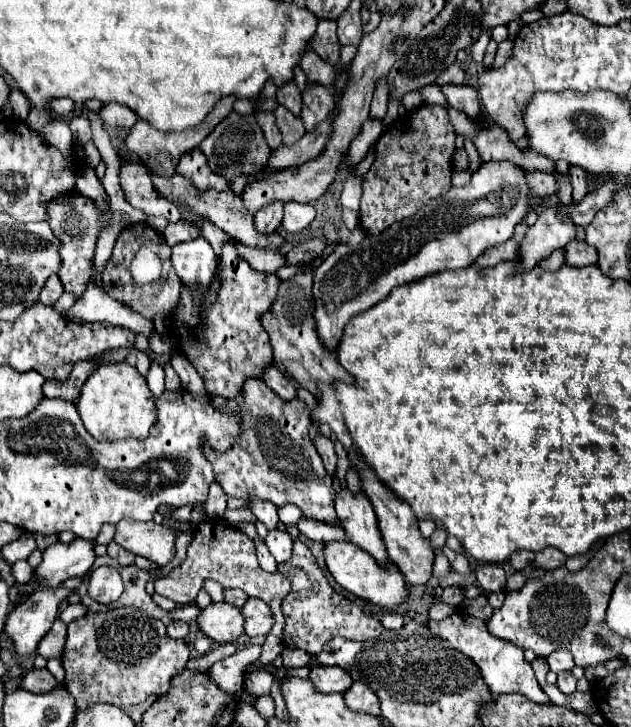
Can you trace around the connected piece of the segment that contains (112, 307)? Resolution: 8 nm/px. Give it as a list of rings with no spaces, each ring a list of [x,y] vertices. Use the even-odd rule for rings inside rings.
[[[95,268],[91,274],[91,279],[87,286],[87,291],[81,296],[81,299],[65,311],[67,321],[107,321],[111,325],[123,325],[129,327],[135,333],[151,335],[153,323],[147,323],[147,319],[141,319],[141,315],[135,315],[129,307],[123,307],[123,303],[111,299],[105,291],[101,291],[95,285]]]

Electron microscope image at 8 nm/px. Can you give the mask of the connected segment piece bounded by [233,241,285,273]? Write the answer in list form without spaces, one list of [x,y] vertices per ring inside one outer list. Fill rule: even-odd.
[[[235,241],[233,245],[235,245],[239,257],[245,259],[259,273],[275,273],[281,265],[285,265],[283,255],[277,253],[277,251],[269,251],[269,249],[265,251],[265,249],[259,249],[259,247],[247,247],[247,245],[239,243],[239,241]]]

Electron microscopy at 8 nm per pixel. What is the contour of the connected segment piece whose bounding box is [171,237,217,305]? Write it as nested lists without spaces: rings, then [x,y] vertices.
[[[193,239],[187,243],[179,243],[173,247],[171,253],[173,267],[185,287],[191,287],[195,291],[196,305],[199,304],[199,297],[211,283],[211,277],[217,269],[217,259],[213,253],[213,247],[203,239]]]

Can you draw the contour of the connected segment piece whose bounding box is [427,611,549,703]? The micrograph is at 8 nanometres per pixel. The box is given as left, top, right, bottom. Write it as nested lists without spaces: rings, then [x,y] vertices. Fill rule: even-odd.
[[[455,611],[451,617],[447,617],[443,621],[429,621],[427,627],[433,635],[439,635],[441,639],[449,641],[457,651],[461,651],[463,655],[467,655],[469,659],[475,661],[475,665],[479,667],[479,671],[493,695],[519,691],[519,693],[527,695],[529,699],[533,699],[535,703],[549,703],[547,695],[541,691],[541,687],[535,679],[531,663],[525,661],[525,655],[523,655],[525,651],[521,647],[517,647],[515,643],[507,643],[505,639],[499,639],[493,633],[489,633],[487,623],[483,619],[471,617],[463,611]]]

